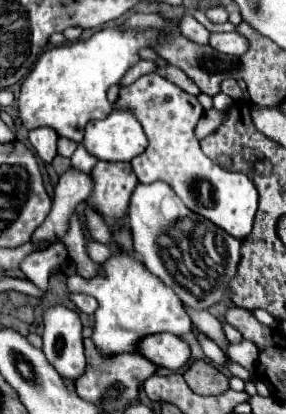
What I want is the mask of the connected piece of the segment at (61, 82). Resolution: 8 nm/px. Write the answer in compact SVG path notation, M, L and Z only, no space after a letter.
M105 28L99 30L97 34L93 34L89 40L85 42L75 42L75 44L65 44L65 46L53 46L51 50L47 50L35 64L35 68L31 70L31 74L25 78L25 82L21 84L21 94L17 100L19 106L19 120L27 130L35 130L41 126L47 126L51 130L57 132L57 136L69 138L73 142L81 142L83 140L83 130L87 126L87 122L91 120L103 120L111 114L111 104L105 96L105 92L109 90L109 86L119 84L119 80L123 78L123 74L135 64L139 62L139 50L141 48L151 48L157 42L157 30L145 30L145 32L137 32L131 28Z

